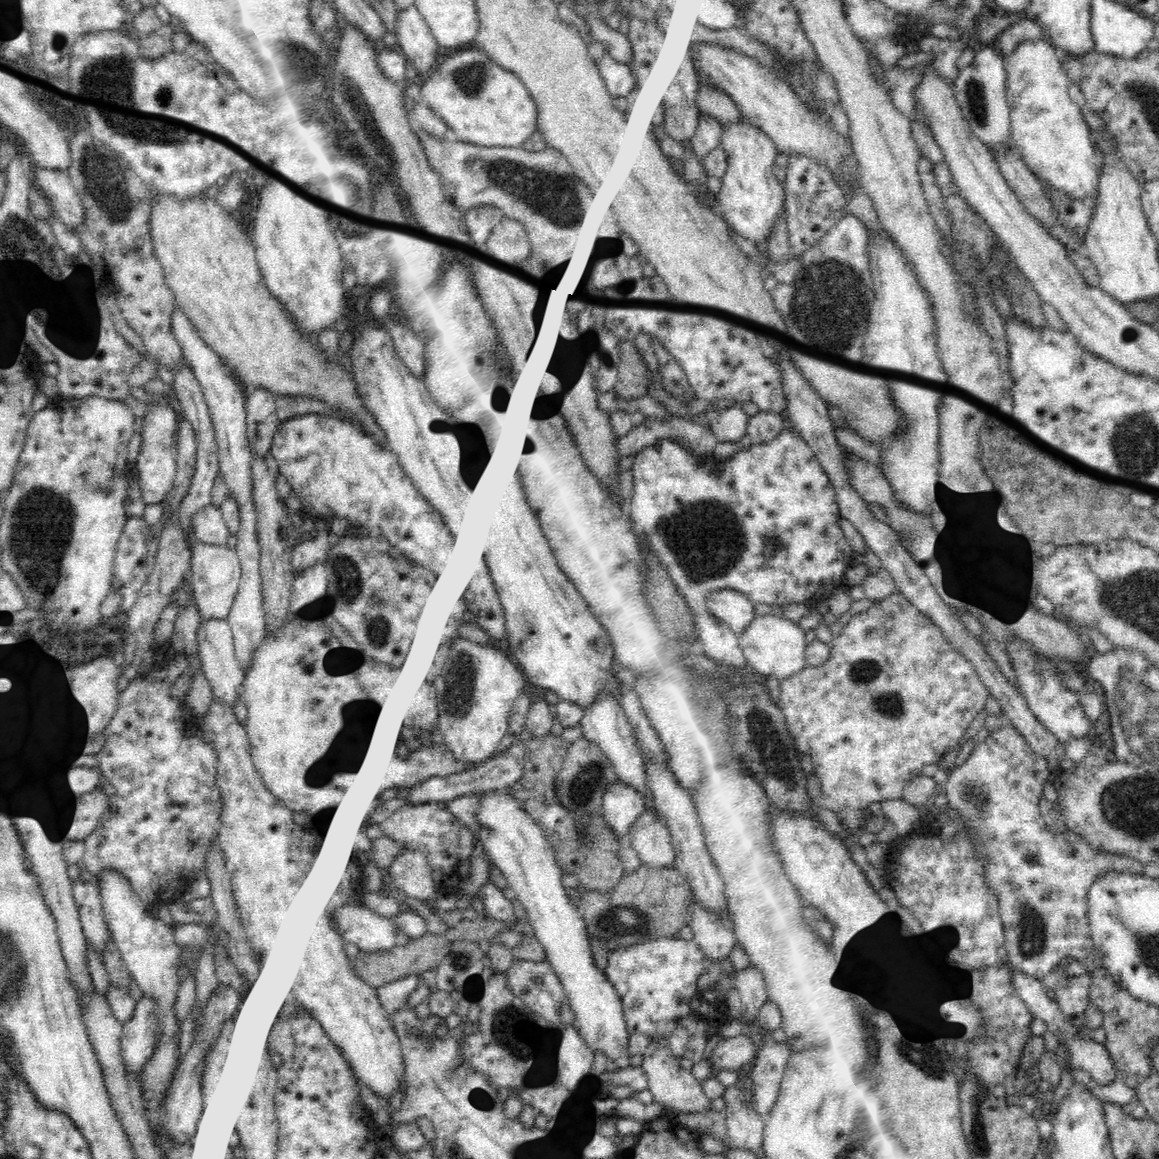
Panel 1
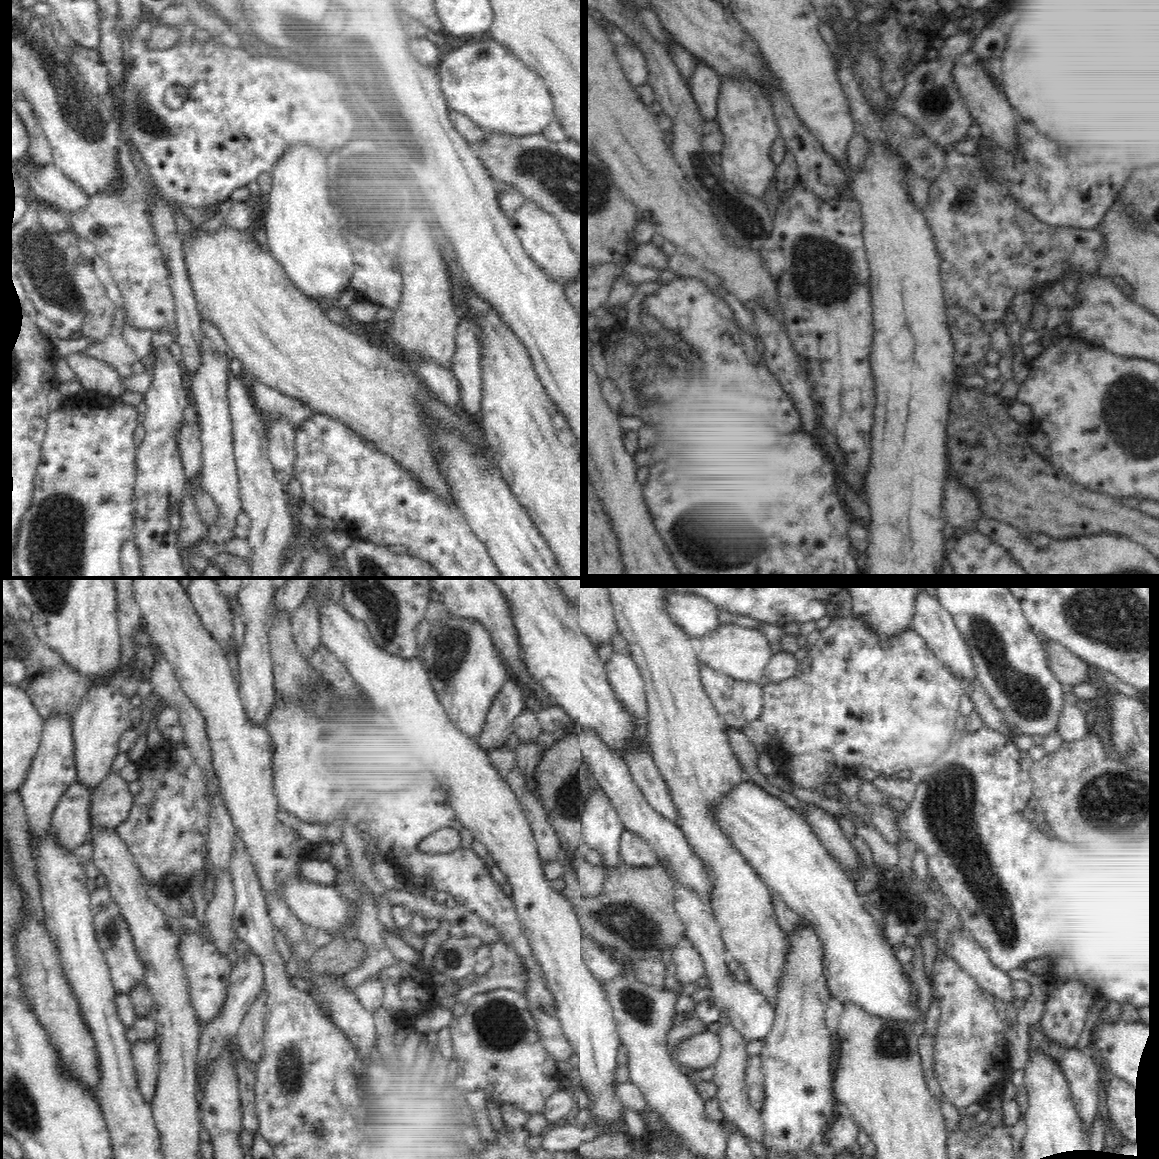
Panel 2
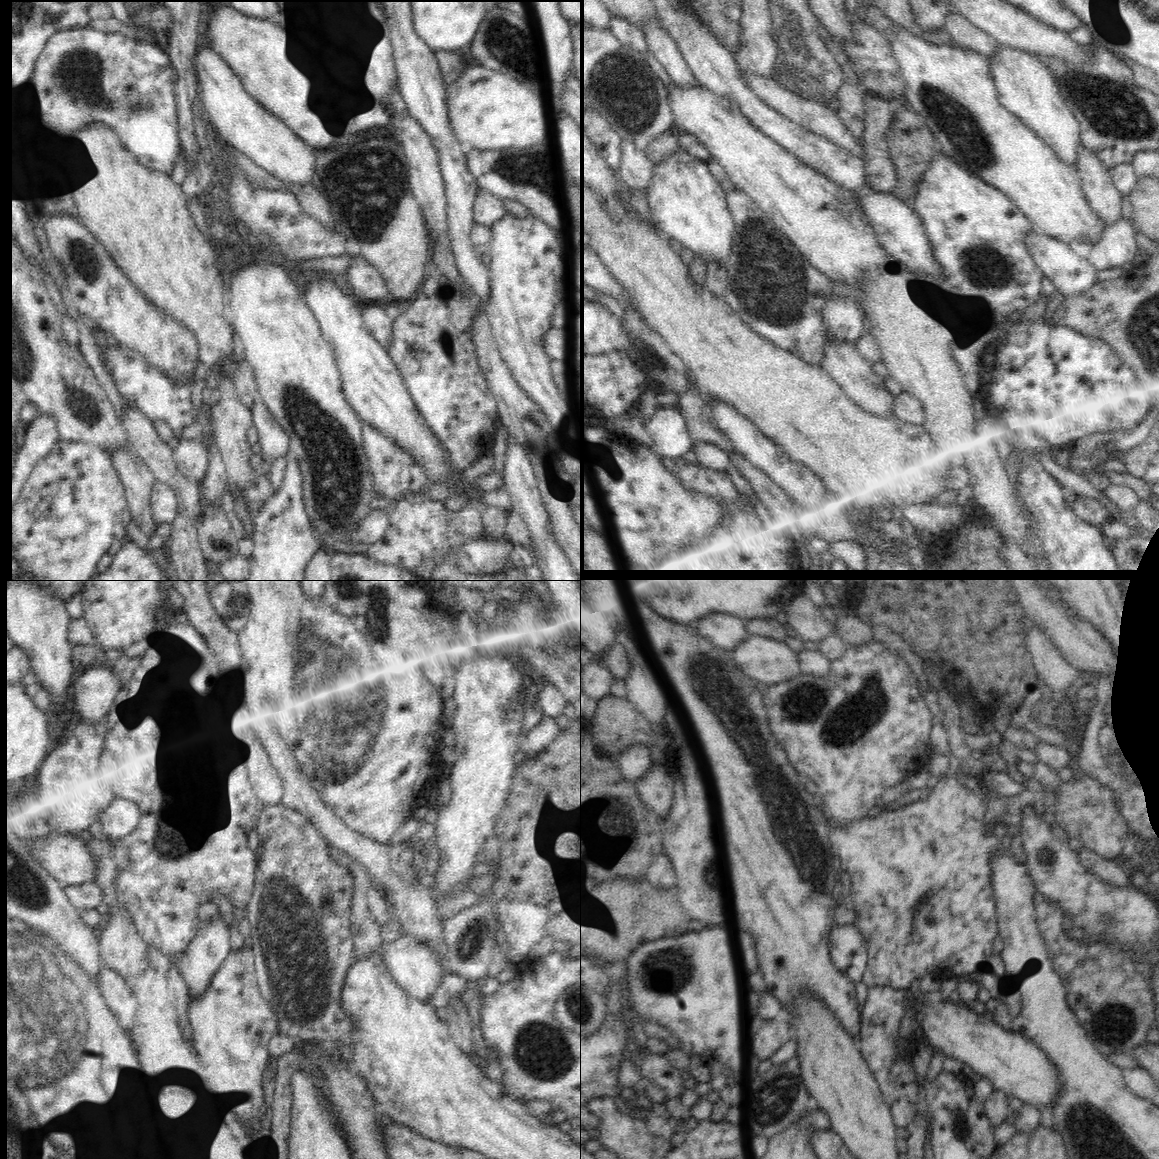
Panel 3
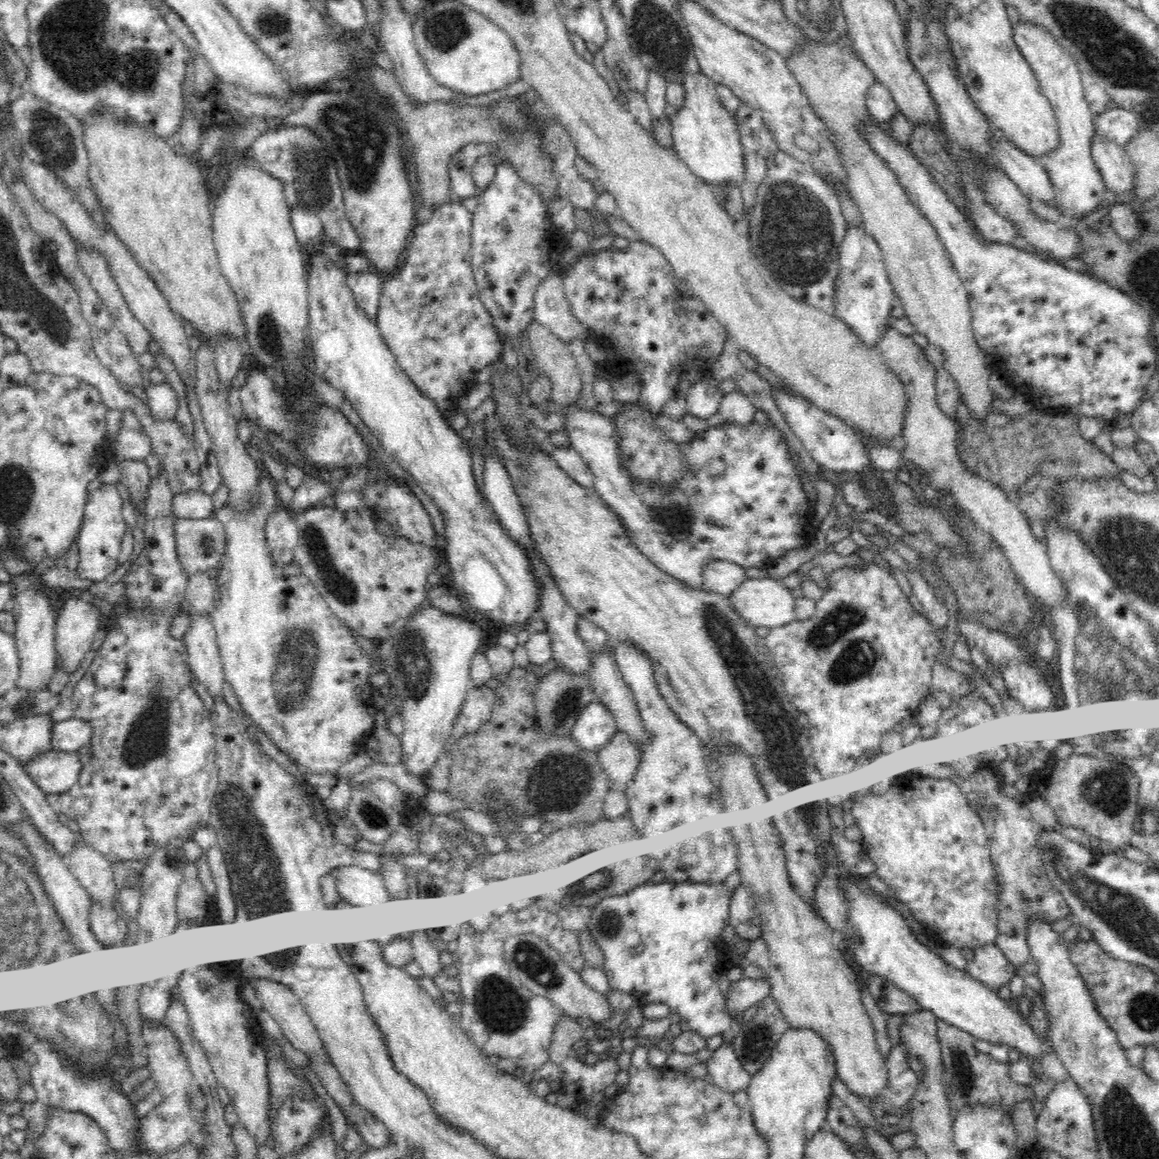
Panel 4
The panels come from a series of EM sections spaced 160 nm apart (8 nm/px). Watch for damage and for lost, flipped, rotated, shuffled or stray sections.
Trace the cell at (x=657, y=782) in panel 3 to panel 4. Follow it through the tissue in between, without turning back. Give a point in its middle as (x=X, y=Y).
(x=619, y=756)

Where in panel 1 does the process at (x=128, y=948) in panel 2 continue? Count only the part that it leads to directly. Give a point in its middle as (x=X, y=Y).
(x=86, y=895)

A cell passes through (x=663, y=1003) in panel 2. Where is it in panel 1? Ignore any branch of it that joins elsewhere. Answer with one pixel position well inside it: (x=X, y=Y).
(x=674, y=1088)

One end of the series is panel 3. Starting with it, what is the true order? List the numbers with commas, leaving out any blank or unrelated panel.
3, 4, 1, 2

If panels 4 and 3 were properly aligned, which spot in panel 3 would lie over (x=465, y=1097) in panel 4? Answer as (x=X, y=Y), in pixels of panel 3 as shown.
(x=496, y=1143)

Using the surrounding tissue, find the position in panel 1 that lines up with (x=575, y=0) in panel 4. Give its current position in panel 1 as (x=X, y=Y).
(x=610, y=59)

